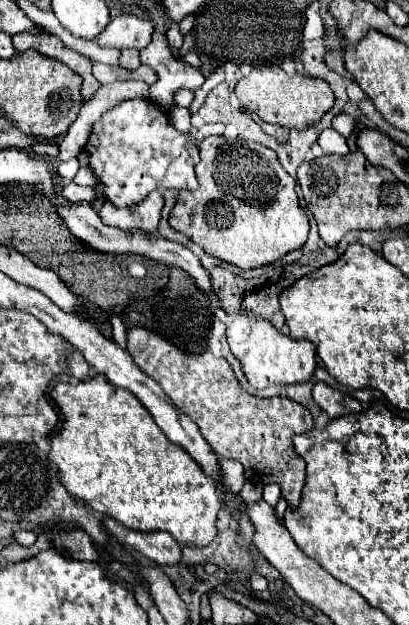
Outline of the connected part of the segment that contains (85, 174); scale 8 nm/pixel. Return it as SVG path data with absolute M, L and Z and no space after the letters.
M83 165L83 169L79 169L79 173L75 175L73 179L75 183L79 185L87 185L87 187L93 187L97 191L97 197L99 197L99 185L95 185L95 177L89 173L89 165Z

